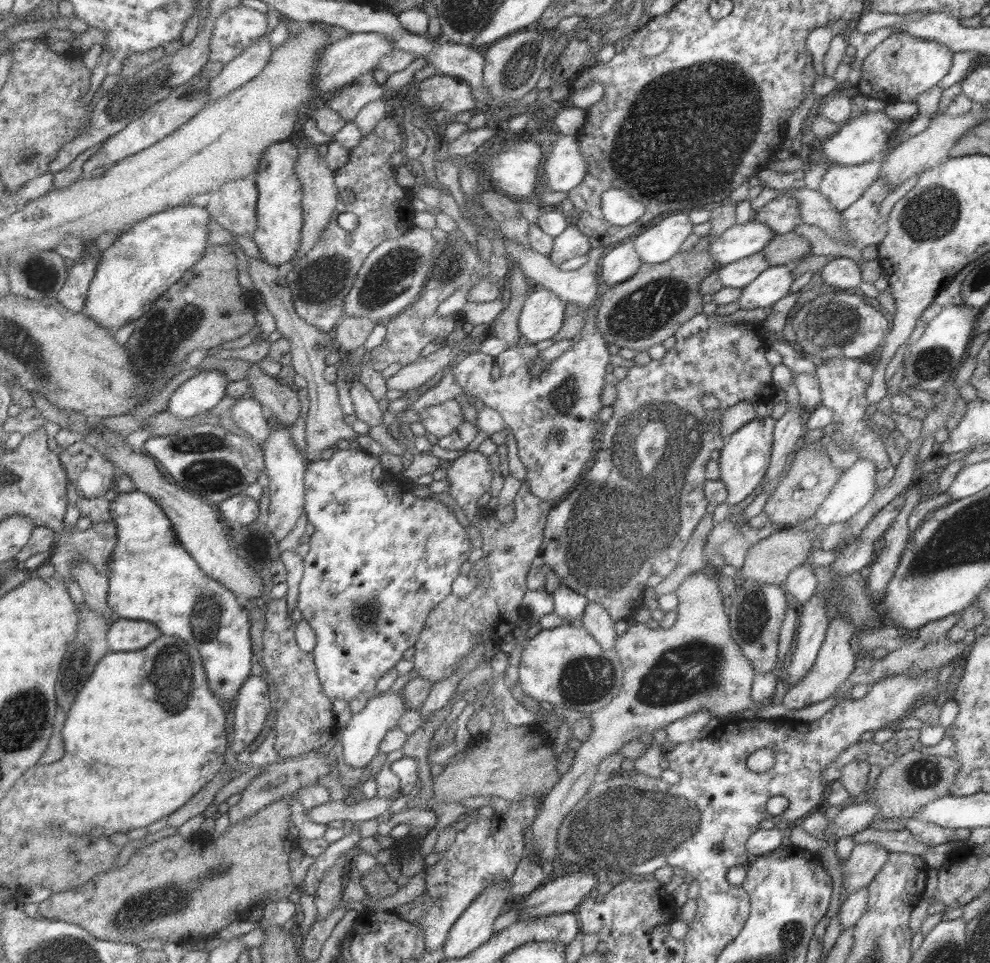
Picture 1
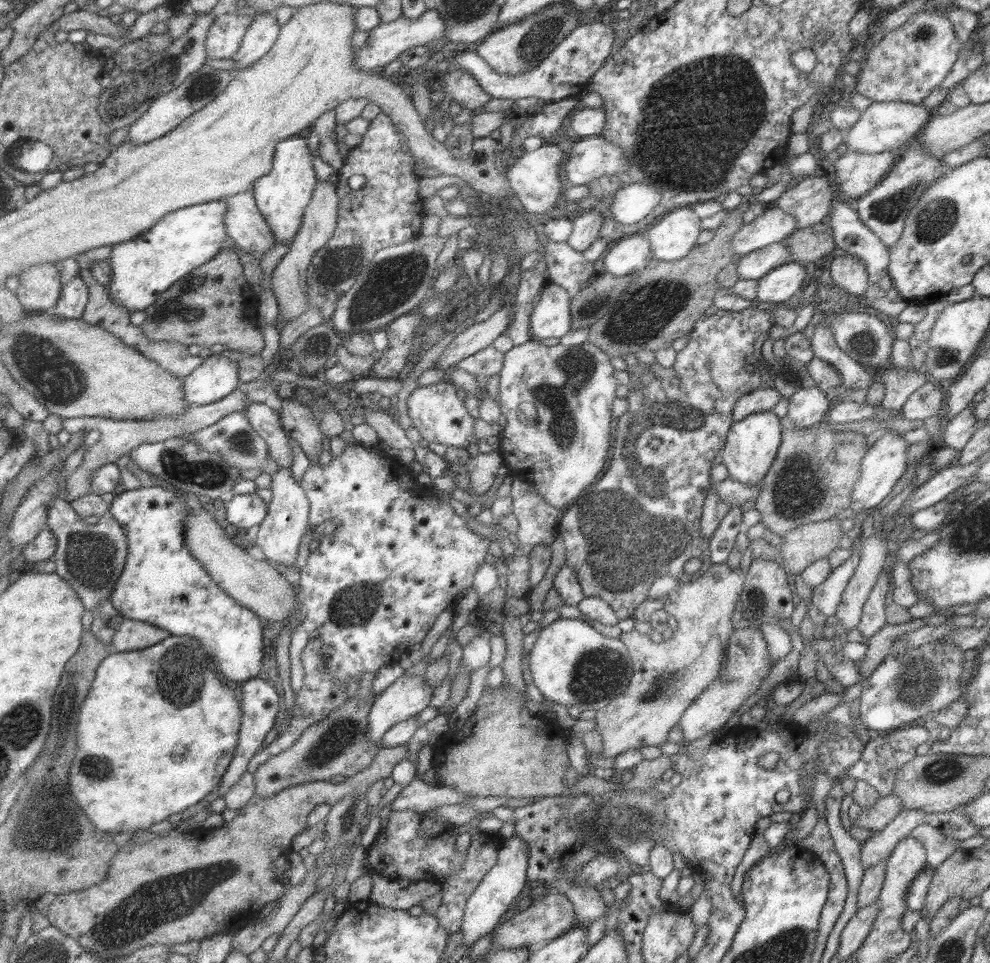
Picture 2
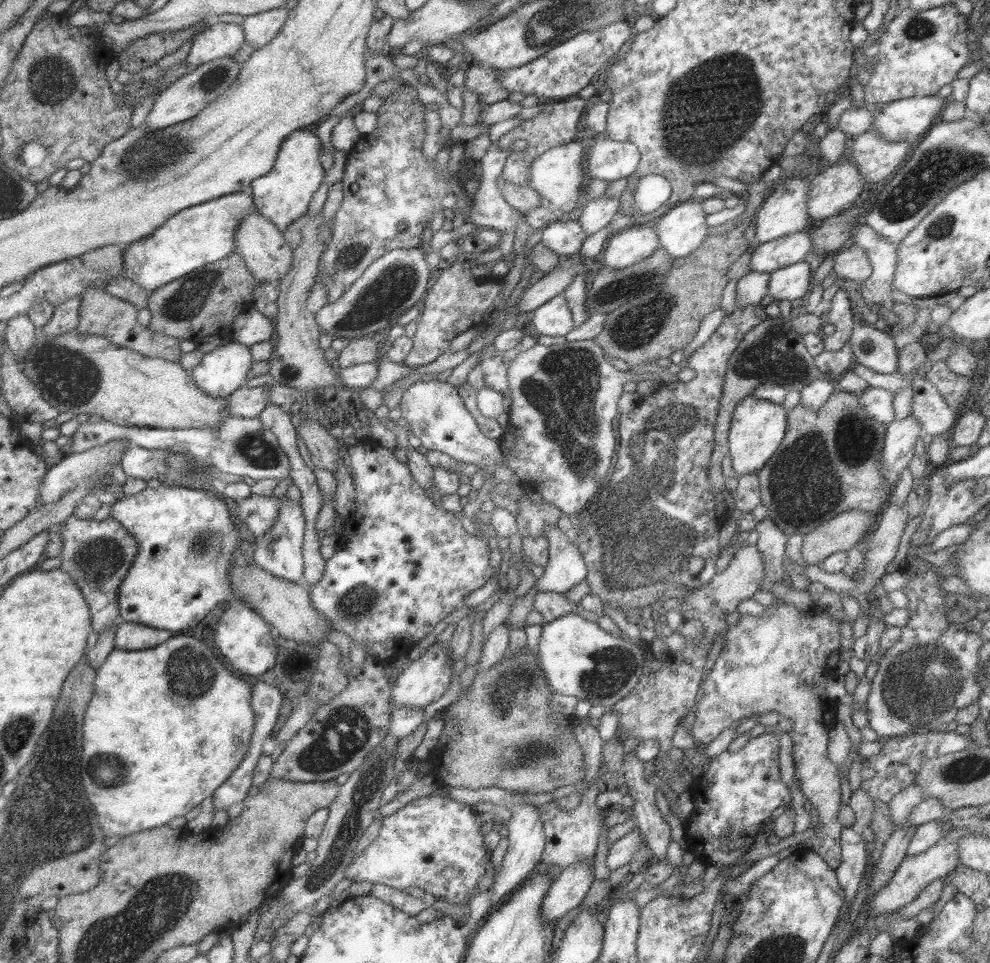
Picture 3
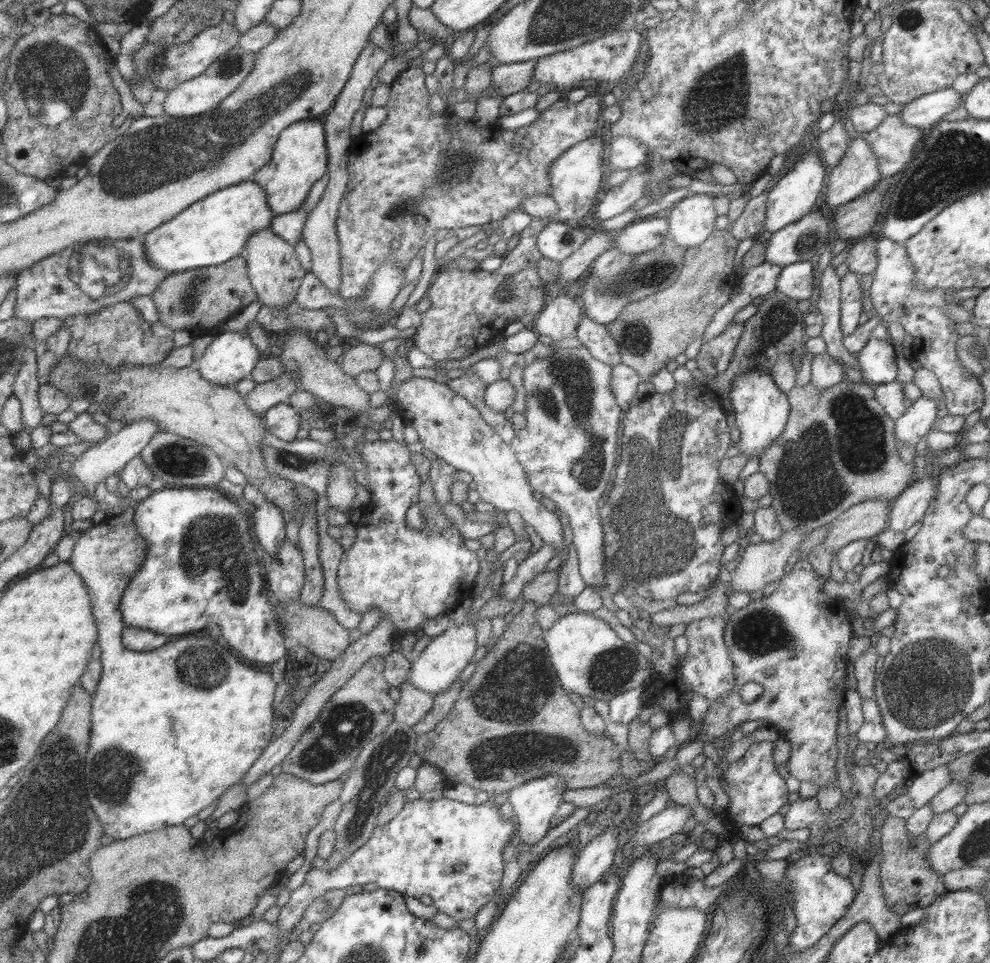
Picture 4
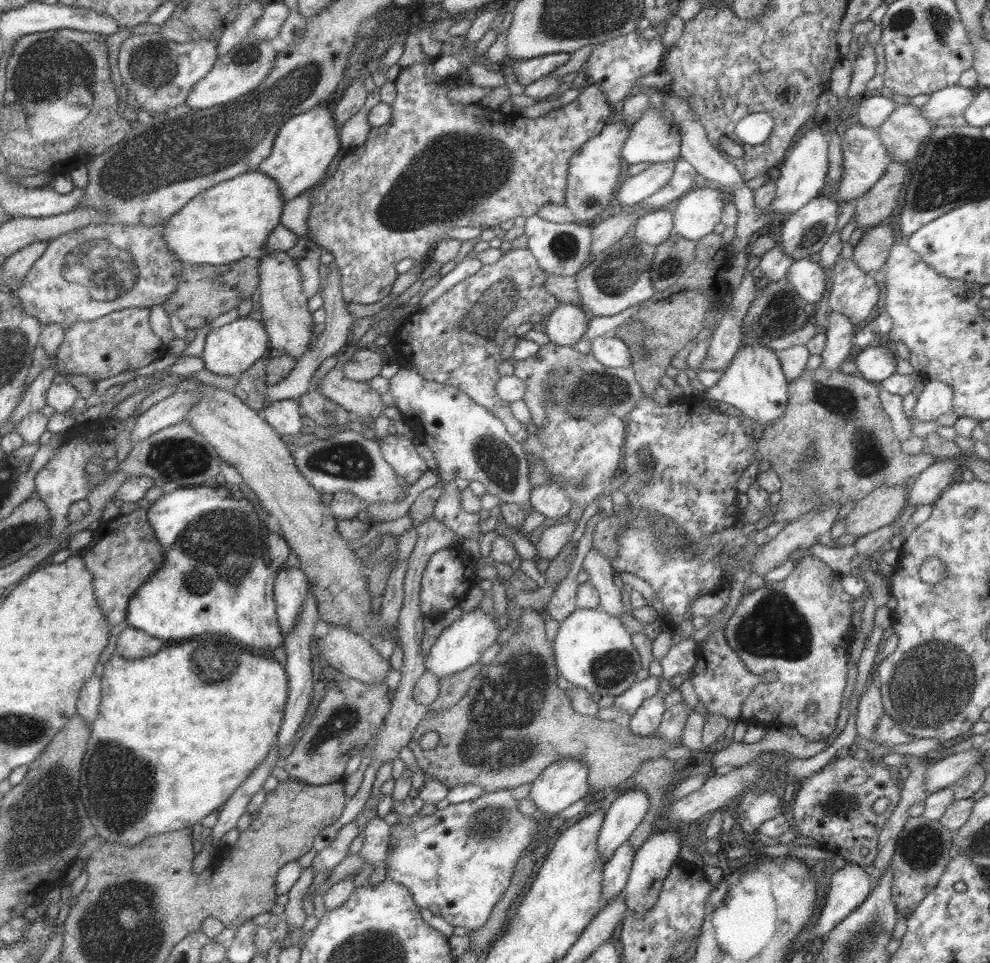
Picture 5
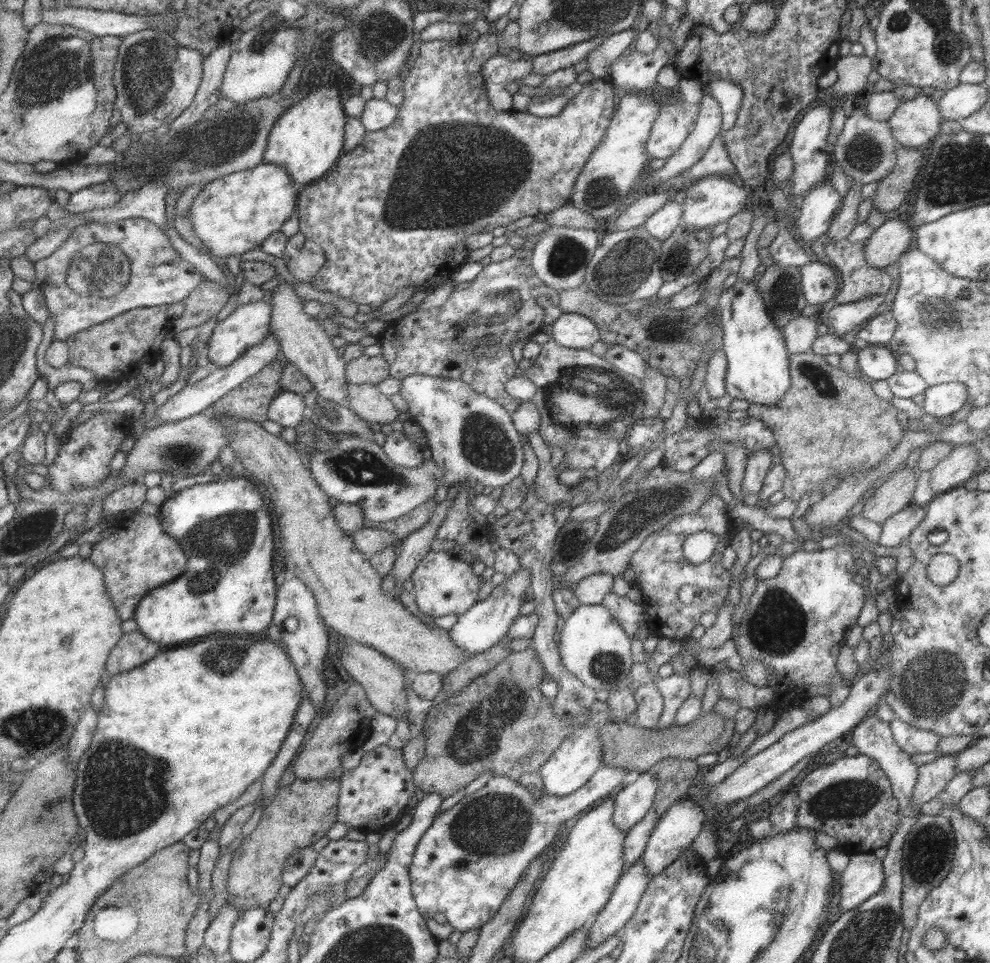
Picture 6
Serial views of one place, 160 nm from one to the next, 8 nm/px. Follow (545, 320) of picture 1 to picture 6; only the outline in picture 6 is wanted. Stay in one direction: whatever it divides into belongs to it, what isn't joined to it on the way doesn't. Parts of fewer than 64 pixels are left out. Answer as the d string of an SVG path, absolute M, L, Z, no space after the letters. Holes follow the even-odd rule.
M562 313L547 331L555 344L574 350L590 350L600 340L595 324L581 314Z

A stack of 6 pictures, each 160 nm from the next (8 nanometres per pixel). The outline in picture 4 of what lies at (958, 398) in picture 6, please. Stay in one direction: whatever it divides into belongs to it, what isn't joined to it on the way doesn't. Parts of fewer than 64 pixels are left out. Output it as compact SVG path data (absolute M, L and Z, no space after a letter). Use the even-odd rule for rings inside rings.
M921 396L913 401L913 404L904 409L904 412L894 421L897 444L915 445L936 422L936 412L935 400L927 396Z

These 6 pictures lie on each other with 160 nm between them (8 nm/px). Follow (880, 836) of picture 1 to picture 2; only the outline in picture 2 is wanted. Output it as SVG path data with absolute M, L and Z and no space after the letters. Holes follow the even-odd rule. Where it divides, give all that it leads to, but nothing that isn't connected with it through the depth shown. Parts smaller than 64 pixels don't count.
M919 824L908 836L919 840L926 852L926 865L935 869L940 863L951 857L954 852L961 850L957 848L957 840L947 838L939 830L931 827L929 824Z

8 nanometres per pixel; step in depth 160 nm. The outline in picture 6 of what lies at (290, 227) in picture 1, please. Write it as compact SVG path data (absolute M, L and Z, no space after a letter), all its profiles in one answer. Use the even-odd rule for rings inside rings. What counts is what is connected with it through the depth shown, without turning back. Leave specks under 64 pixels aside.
M329 85L308 90L304 97L285 109L269 131L263 161L283 165L298 187L321 179L343 153L345 113L339 90Z

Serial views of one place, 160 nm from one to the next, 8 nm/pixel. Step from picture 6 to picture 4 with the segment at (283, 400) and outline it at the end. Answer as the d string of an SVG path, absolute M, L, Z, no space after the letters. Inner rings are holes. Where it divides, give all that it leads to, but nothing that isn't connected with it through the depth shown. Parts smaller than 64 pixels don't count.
M287 403L275 404L268 408L261 416L262 424L270 434L285 442L295 439L299 429L299 415Z

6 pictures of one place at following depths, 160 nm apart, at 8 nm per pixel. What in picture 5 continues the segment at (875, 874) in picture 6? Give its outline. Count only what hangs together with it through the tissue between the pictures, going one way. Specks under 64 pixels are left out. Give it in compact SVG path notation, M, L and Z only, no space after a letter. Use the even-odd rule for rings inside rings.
M840 861L830 876L828 893L812 934L824 938L827 933L861 904L871 891L871 876L853 862Z

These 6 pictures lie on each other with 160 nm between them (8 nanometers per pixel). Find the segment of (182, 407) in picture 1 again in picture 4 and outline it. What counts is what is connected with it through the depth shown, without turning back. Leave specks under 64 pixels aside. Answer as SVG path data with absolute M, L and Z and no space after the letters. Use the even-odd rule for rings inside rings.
M220 330L215 333L195 369L215 386L233 386L248 377L259 361L259 355L248 334Z

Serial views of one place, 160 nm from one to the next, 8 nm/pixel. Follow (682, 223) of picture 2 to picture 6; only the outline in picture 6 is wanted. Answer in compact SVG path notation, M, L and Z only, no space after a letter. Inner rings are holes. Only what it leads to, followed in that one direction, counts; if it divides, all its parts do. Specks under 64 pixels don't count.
M725 174L707 175L691 183L686 187L686 197L681 204L682 222L688 229L702 229L708 226L726 222L731 216L743 210L748 204L747 192L743 184L732 181Z

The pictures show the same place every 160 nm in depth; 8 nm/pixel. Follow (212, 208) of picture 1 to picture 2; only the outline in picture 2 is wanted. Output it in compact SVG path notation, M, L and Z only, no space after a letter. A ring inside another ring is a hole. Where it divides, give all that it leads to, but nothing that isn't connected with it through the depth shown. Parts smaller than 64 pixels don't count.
M251 190L233 194L226 202L226 236L238 250L259 260L273 245L274 238L265 219L257 210Z

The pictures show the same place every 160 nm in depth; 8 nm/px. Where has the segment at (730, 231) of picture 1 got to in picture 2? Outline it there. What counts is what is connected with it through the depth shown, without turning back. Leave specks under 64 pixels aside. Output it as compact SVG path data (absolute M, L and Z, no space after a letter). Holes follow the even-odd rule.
M767 205L749 224L741 225L732 236L730 247L738 258L768 244L783 242L795 229L796 222L787 211Z

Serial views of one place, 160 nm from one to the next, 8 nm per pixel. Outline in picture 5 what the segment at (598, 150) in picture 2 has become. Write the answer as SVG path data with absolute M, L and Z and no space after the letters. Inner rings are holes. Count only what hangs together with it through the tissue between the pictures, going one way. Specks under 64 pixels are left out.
M653 109L643 112L629 128L629 136L621 147L621 158L627 165L637 162L660 163L676 158L680 154L680 135L676 126L669 126Z

